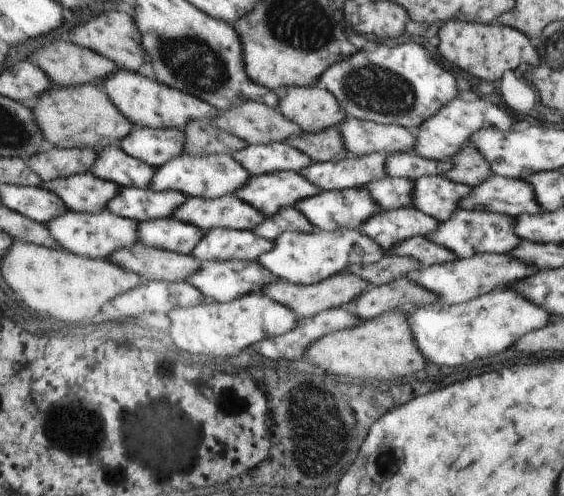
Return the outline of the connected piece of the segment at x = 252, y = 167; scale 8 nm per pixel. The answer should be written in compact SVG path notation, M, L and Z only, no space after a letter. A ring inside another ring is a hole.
M284 142L248 144L232 156L255 177L285 171L301 173L314 163L307 153Z

